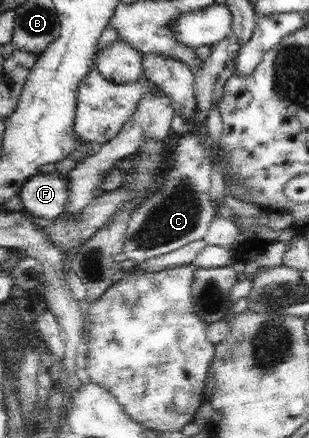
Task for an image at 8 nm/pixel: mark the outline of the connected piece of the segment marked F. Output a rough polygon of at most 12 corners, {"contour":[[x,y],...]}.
{"contour":[[32,175],[20,191],[23,208],[58,219],[67,204],[66,177]]}

